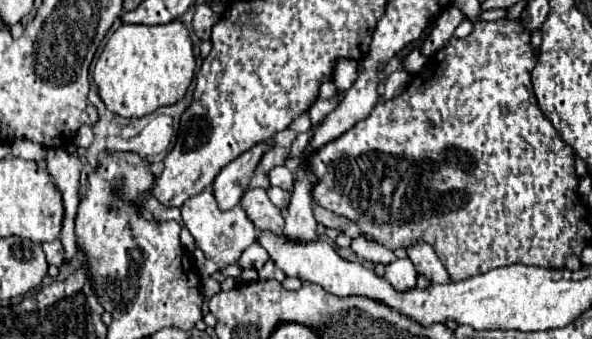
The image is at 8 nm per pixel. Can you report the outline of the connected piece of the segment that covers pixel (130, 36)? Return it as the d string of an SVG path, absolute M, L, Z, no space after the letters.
M173 20L157 26L119 26L107 40L95 64L93 80L107 110L121 118L141 118L161 106L171 106L183 100L193 82L193 74L195 56L189 32L179 20Z

